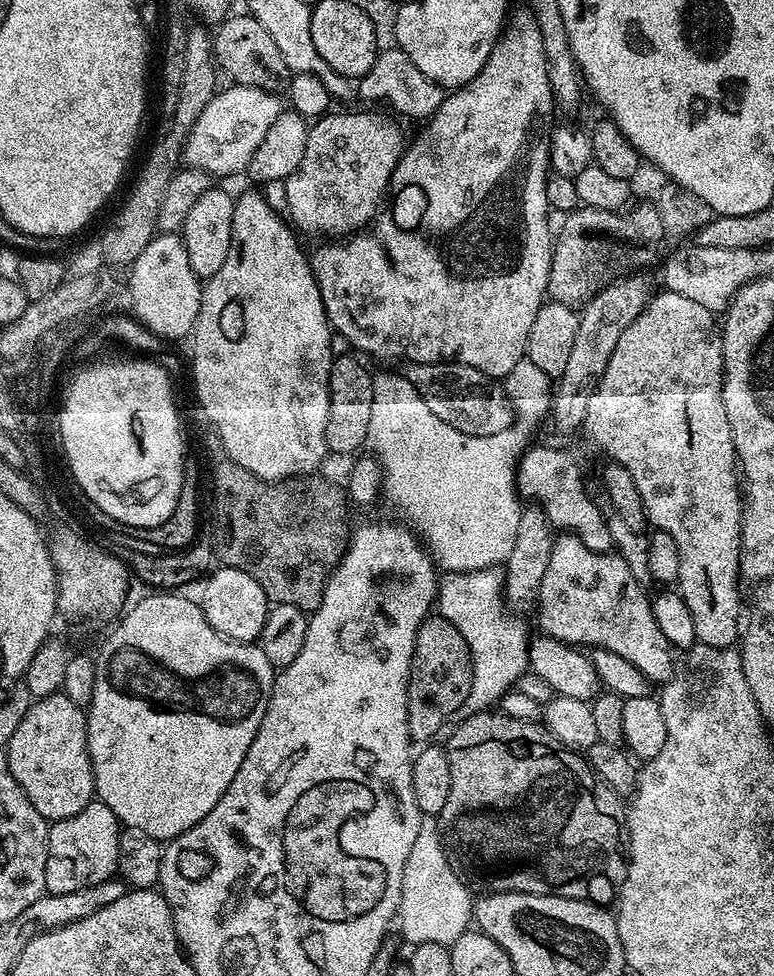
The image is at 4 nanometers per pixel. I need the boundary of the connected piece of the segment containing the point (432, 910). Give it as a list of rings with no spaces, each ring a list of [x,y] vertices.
[[[421,819],[418,838],[414,838],[410,858],[406,858],[398,909],[400,932],[409,940],[409,945],[438,942],[451,946],[459,936],[469,931],[474,920],[474,896],[468,893],[469,885],[458,872],[456,877],[455,871],[457,869],[446,851],[437,821]]]

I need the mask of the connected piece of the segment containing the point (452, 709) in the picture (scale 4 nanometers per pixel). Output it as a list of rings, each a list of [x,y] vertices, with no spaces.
[[[439,614],[428,615],[416,635],[412,671],[408,673],[408,732],[413,741],[431,741],[431,736],[447,729],[448,719],[459,713],[471,689],[472,655],[466,638]]]

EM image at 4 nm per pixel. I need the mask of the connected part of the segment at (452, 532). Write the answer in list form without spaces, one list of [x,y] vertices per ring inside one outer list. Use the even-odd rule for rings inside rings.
[[[522,359],[518,362],[518,366],[514,366],[514,370],[510,370],[510,374],[503,377],[502,387],[511,400],[515,413],[515,420],[508,428],[502,430],[498,434],[490,434],[489,437],[472,437],[464,433],[460,433],[454,426],[448,424],[435,412],[433,405],[429,403],[426,396],[413,386],[406,377],[401,374],[395,376],[379,376],[373,379],[374,386],[374,406],[370,413],[370,430],[368,431],[368,444],[373,448],[375,459],[378,461],[382,469],[382,496],[389,500],[396,507],[396,512],[401,521],[405,525],[411,526],[427,543],[430,545],[430,555],[437,565],[445,573],[454,572],[473,572],[474,570],[482,570],[493,566],[500,566],[507,561],[510,550],[514,550],[514,538],[518,534],[518,522],[522,511],[522,500],[518,495],[516,483],[517,464],[521,460],[521,456],[528,451],[532,436],[532,431],[536,428],[536,423],[543,416],[549,415],[554,399],[553,381],[543,372],[538,370],[538,366],[534,366],[534,362],[530,359]]]

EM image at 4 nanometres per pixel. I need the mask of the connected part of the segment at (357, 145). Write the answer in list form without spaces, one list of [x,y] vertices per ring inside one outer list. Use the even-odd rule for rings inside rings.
[[[329,111],[309,127],[306,154],[302,154],[298,170],[294,170],[294,174],[290,174],[282,184],[291,223],[298,224],[306,232],[321,232],[324,238],[344,238],[359,233],[365,227],[363,224],[379,210],[380,203],[383,200],[385,203],[392,175],[402,155],[400,132],[390,121],[336,111]]]

